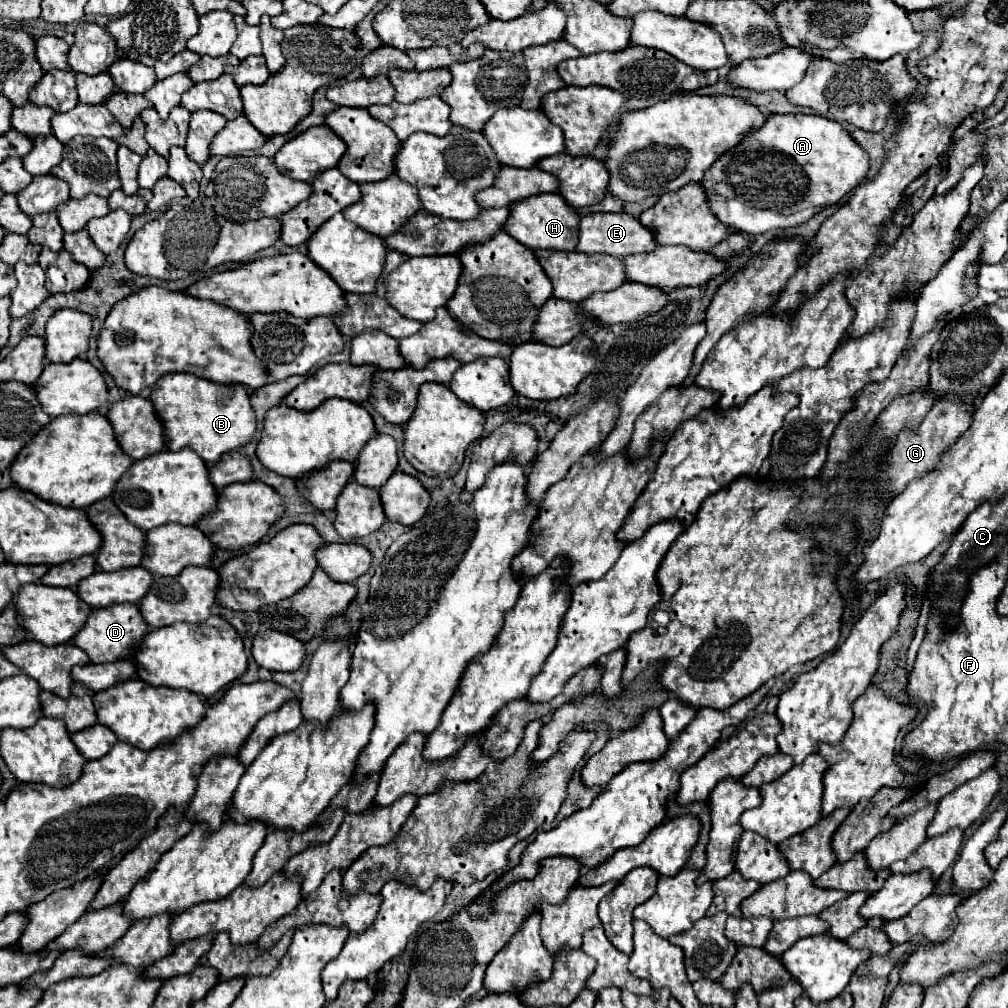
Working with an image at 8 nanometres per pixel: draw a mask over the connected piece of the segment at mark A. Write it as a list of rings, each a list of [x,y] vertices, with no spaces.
[[[804,113],[770,115],[764,127],[750,131],[750,135],[746,135],[746,139],[742,139],[738,147],[726,151],[718,159],[718,163],[714,163],[706,171],[702,185],[706,189],[706,195],[710,197],[710,209],[724,225],[734,231],[758,235],[774,229],[798,227],[822,209],[838,205],[856,185],[866,179],[868,169],[868,153],[836,121]]]

